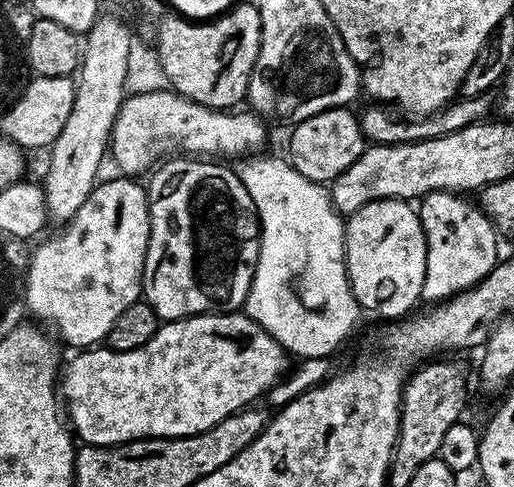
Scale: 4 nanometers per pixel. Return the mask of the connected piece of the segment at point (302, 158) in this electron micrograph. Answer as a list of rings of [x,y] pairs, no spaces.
[[[342,106],[330,108],[291,127],[292,135],[288,138],[286,158],[293,168],[302,172],[302,176],[306,176],[306,180],[331,184],[362,156],[366,139],[359,117],[355,113],[352,115],[350,111],[351,109]]]

